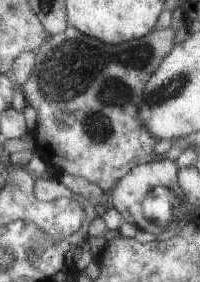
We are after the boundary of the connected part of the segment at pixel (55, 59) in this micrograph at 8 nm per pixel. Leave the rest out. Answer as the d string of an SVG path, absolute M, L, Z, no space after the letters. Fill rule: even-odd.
M70 26L64 32L50 35L35 51L34 70L21 86L27 104L36 110L35 152L40 154L46 165L57 173L82 177L107 191L135 166L154 160L153 149L158 140L141 124L137 104L140 104L148 79L174 48L175 34L173 27L166 26L117 45L106 44Z

